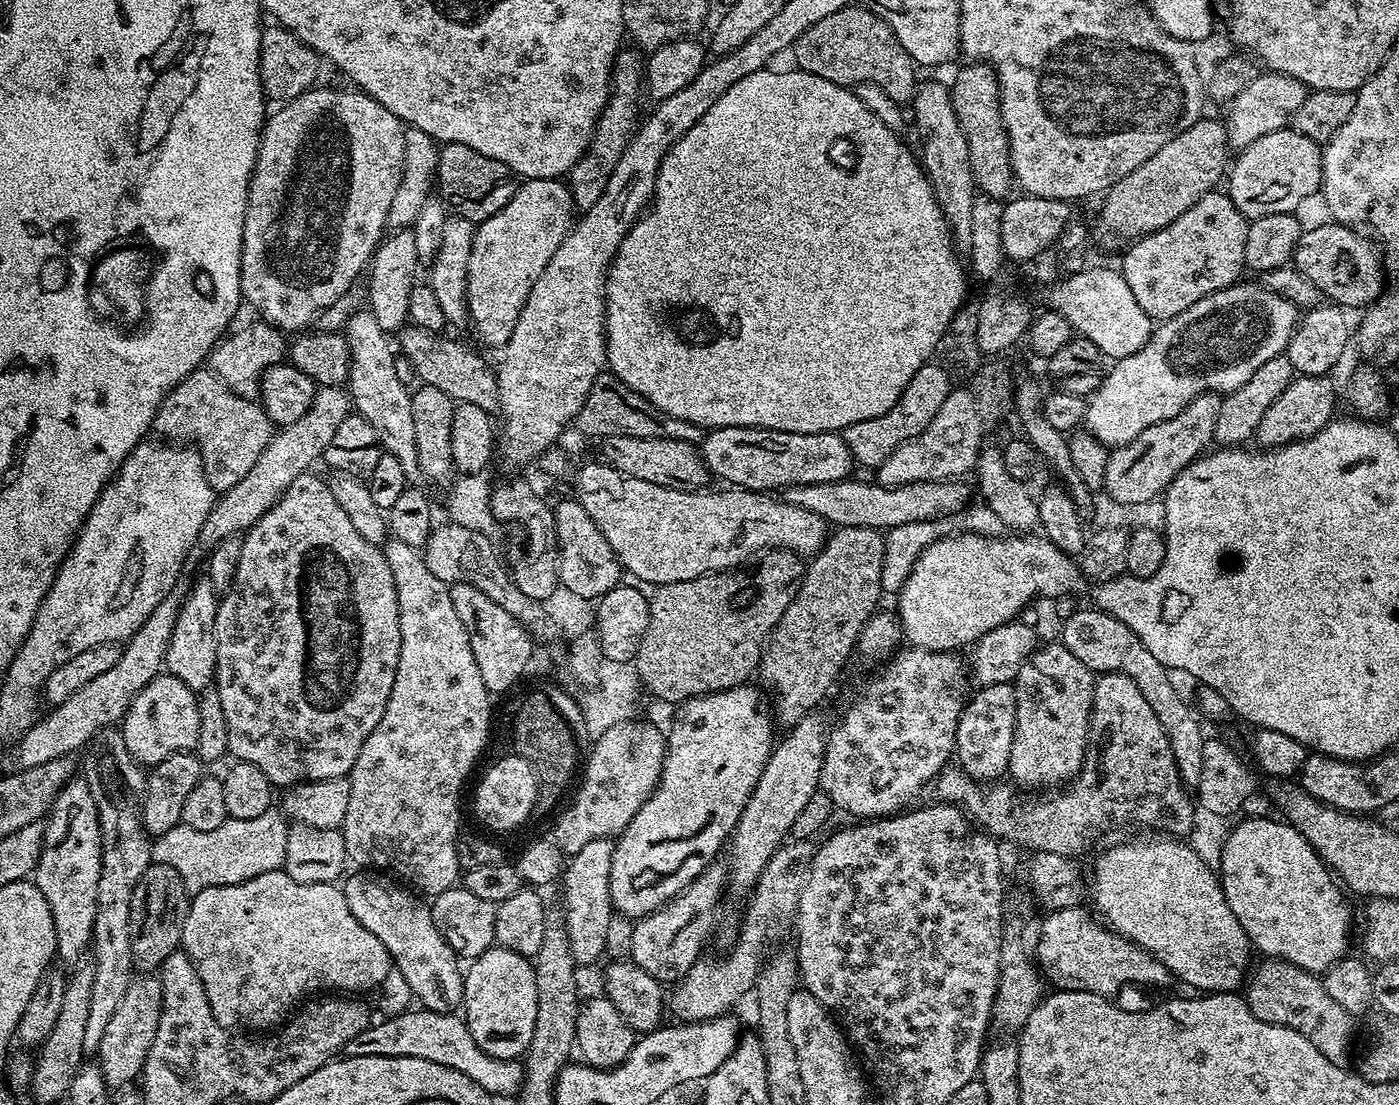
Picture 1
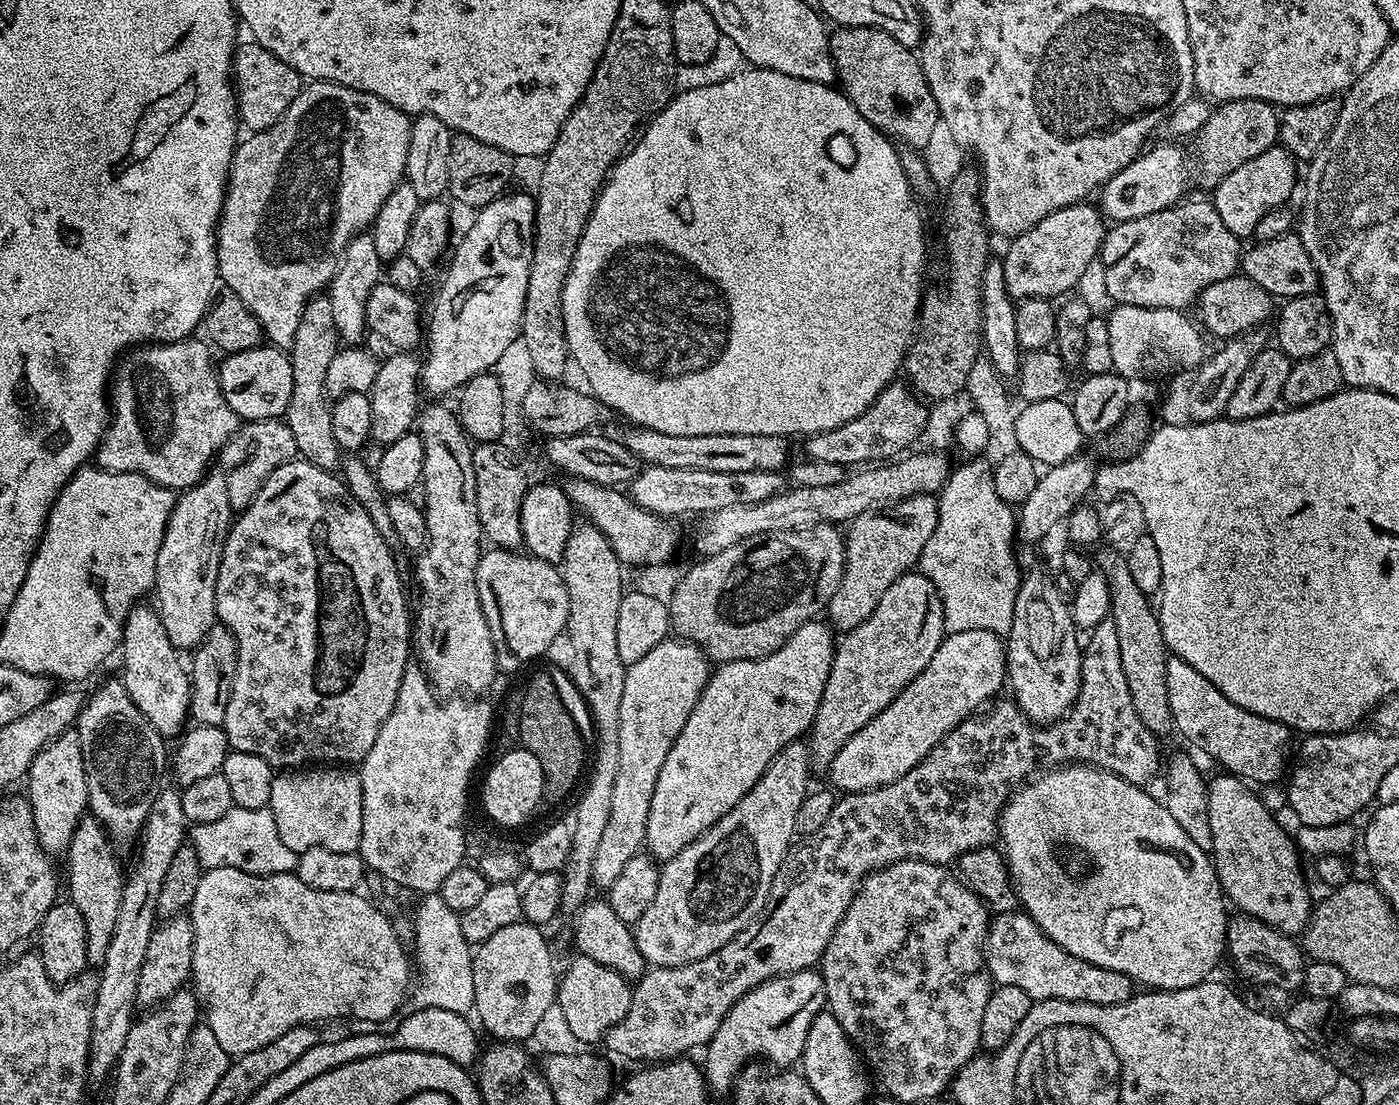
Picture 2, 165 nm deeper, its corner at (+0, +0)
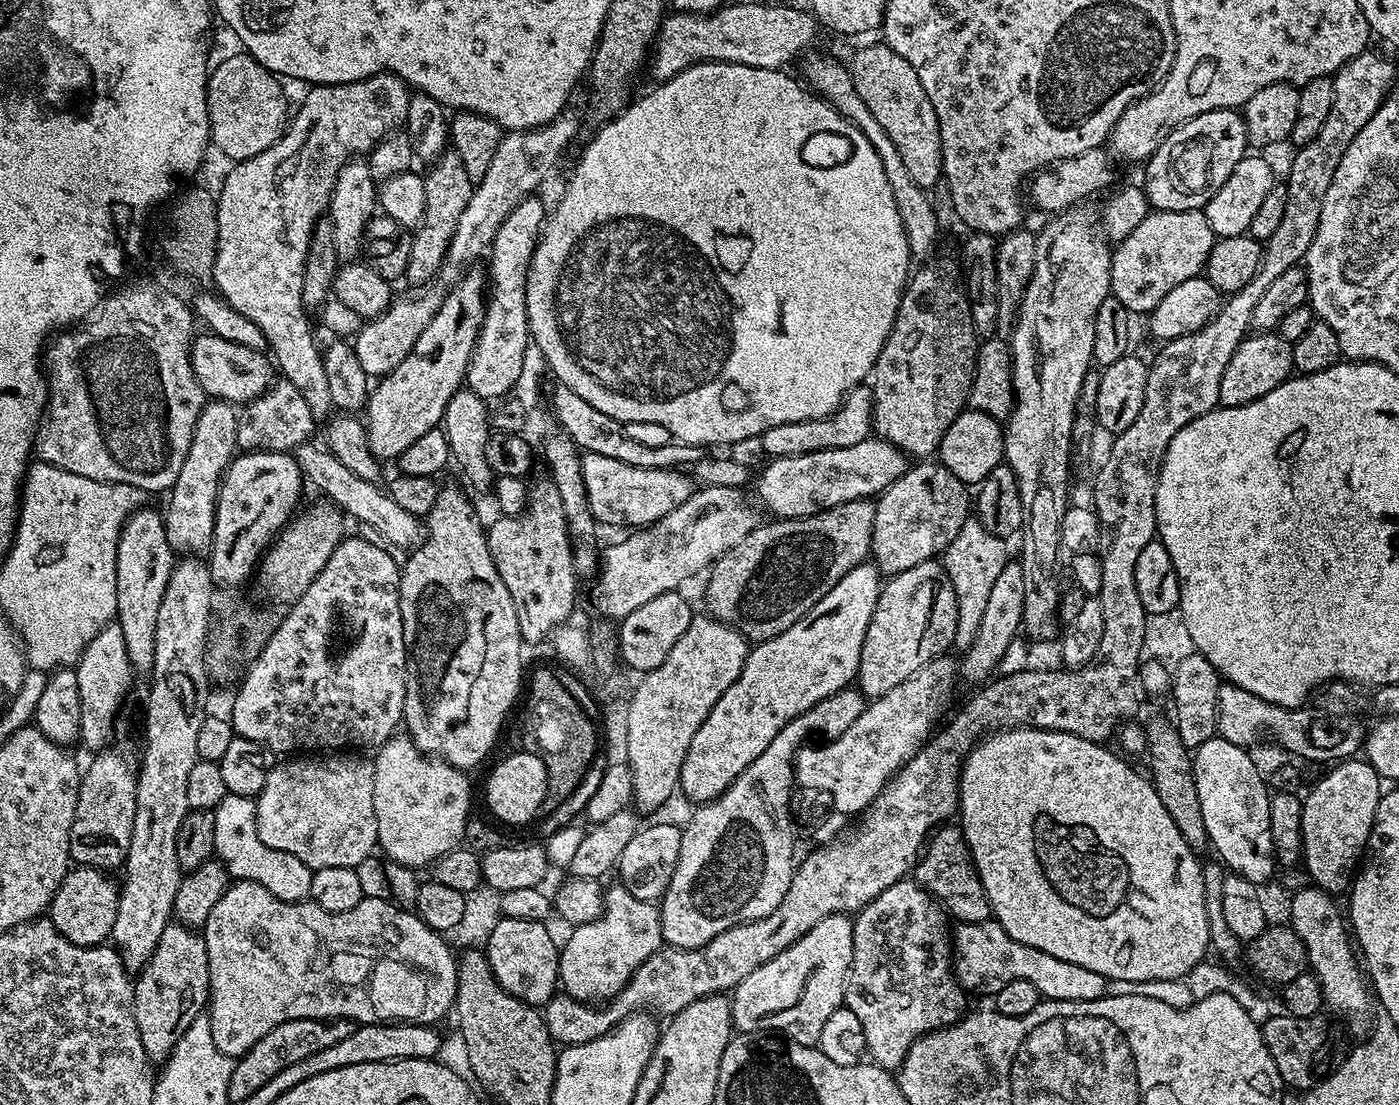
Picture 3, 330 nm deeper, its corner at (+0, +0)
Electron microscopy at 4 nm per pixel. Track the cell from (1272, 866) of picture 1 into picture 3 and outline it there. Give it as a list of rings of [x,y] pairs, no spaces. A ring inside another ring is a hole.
[[[1214,735],[1195,748],[1192,769],[1209,845],[1216,847],[1229,873],[1264,886],[1278,869],[1278,861],[1270,838],[1270,788],[1265,777],[1264,780],[1260,777],[1260,768],[1252,761],[1252,754],[1249,749]]]

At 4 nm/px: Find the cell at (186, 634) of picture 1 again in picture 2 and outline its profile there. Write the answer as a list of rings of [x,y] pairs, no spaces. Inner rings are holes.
[[[219,470],[209,471],[194,487],[183,489],[176,497],[166,534],[158,550],[154,597],[156,596],[160,621],[166,630],[166,638],[170,638],[177,650],[196,649],[204,641],[208,631],[218,623],[218,566],[233,516],[230,494],[226,494],[226,478]]]

